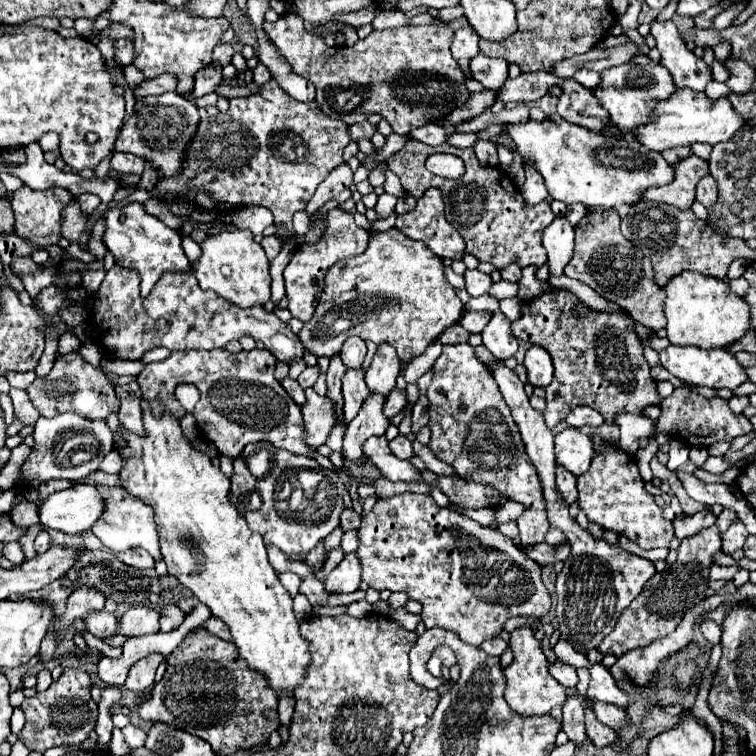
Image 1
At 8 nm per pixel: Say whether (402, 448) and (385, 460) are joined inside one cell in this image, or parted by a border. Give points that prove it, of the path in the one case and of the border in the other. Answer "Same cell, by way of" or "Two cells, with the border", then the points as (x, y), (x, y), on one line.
Two cells, with the border (389, 442), (389, 447), (390, 450), (393, 452), (393, 455), (396, 455), (399, 459), (410, 460)

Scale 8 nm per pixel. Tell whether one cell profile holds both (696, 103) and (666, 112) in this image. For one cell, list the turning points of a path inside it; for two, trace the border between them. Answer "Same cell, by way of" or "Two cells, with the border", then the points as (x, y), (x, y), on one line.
Same cell, by way of (680, 108)

